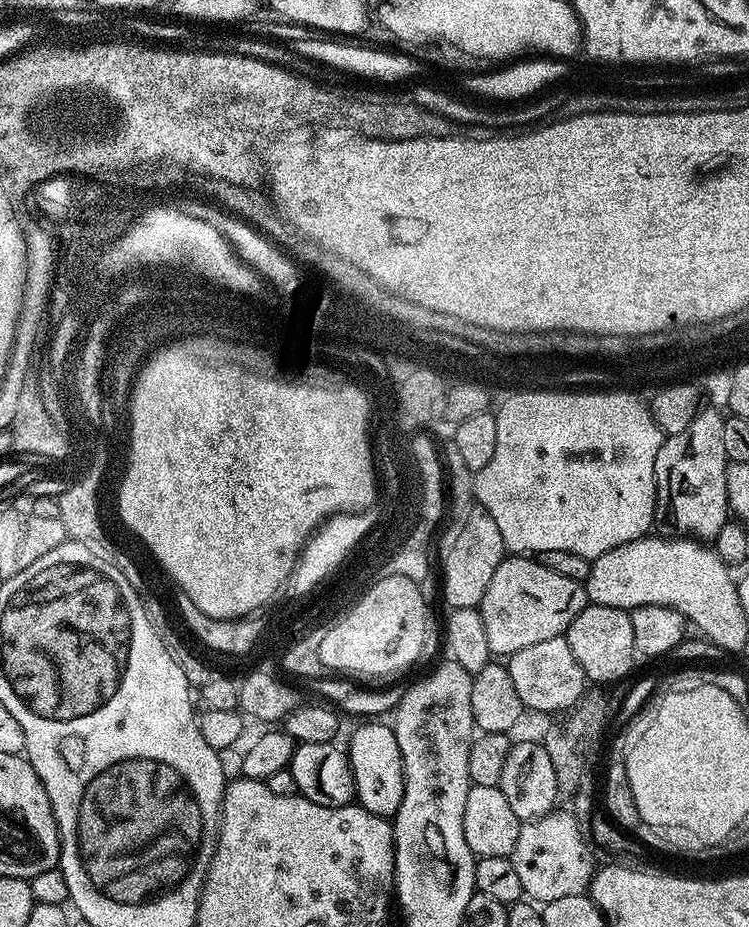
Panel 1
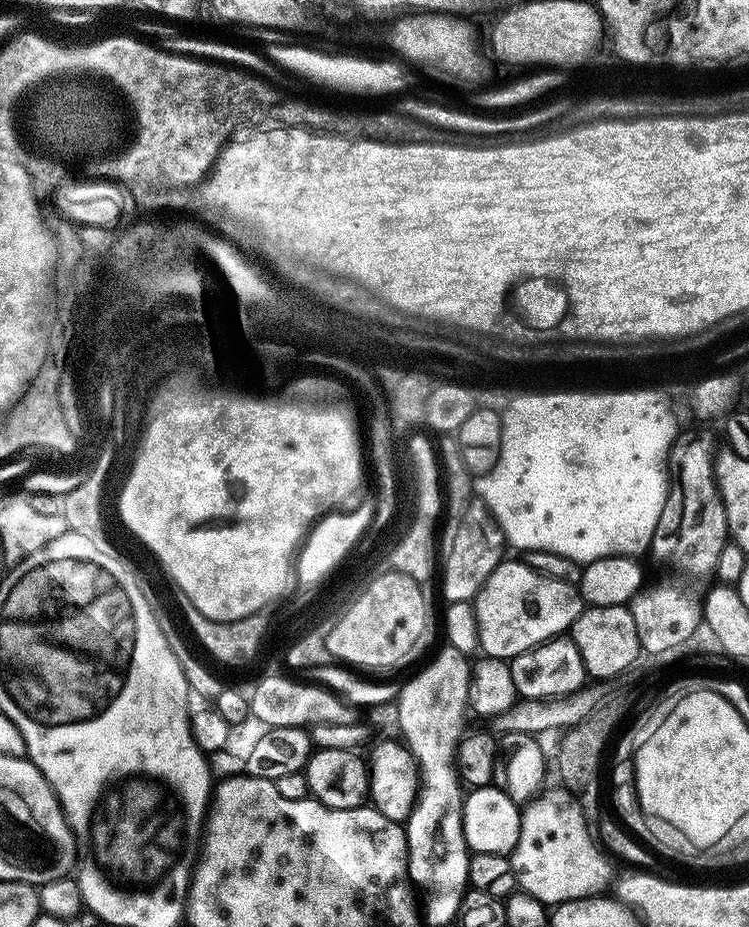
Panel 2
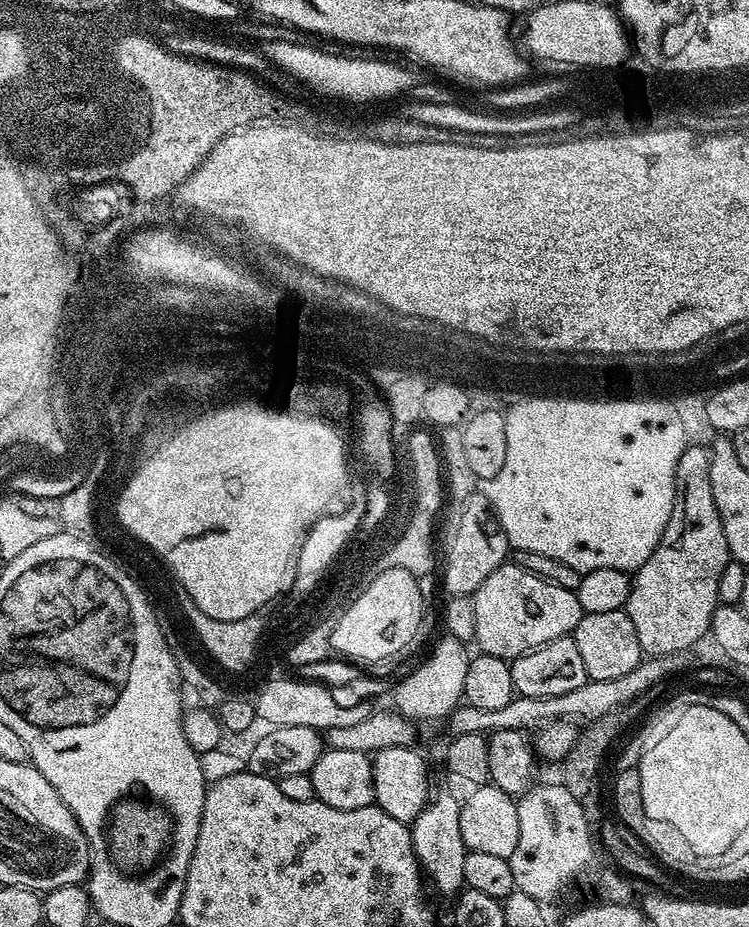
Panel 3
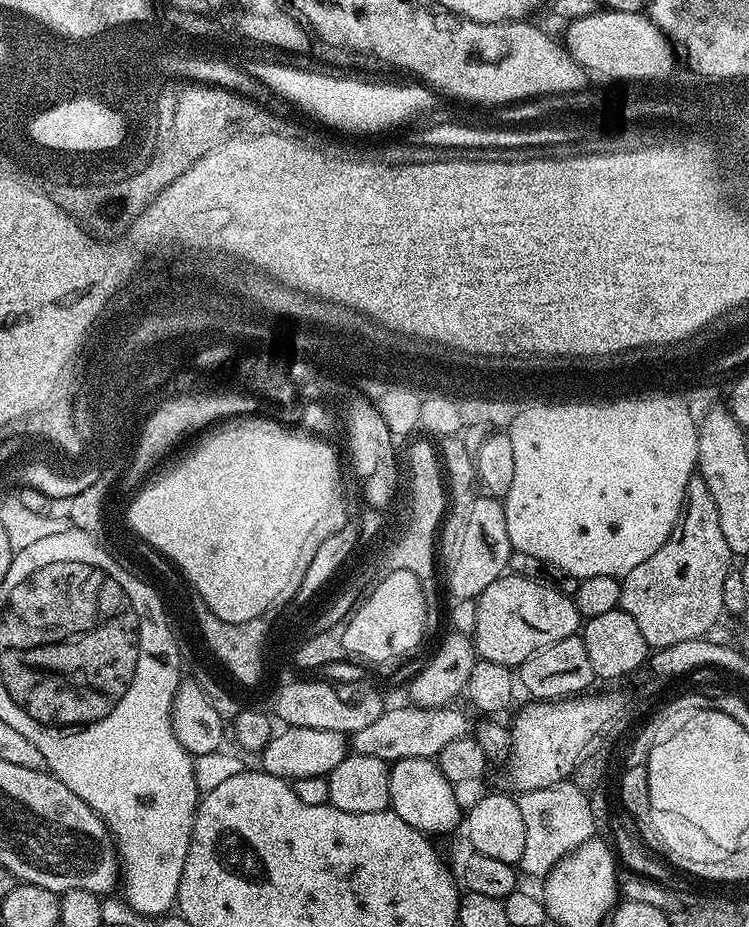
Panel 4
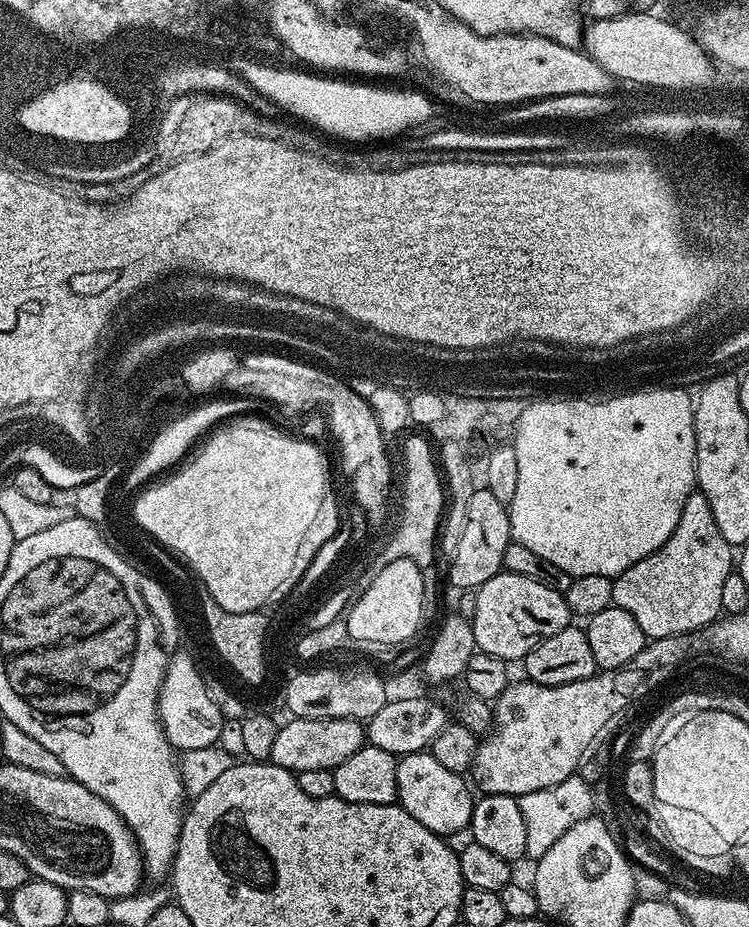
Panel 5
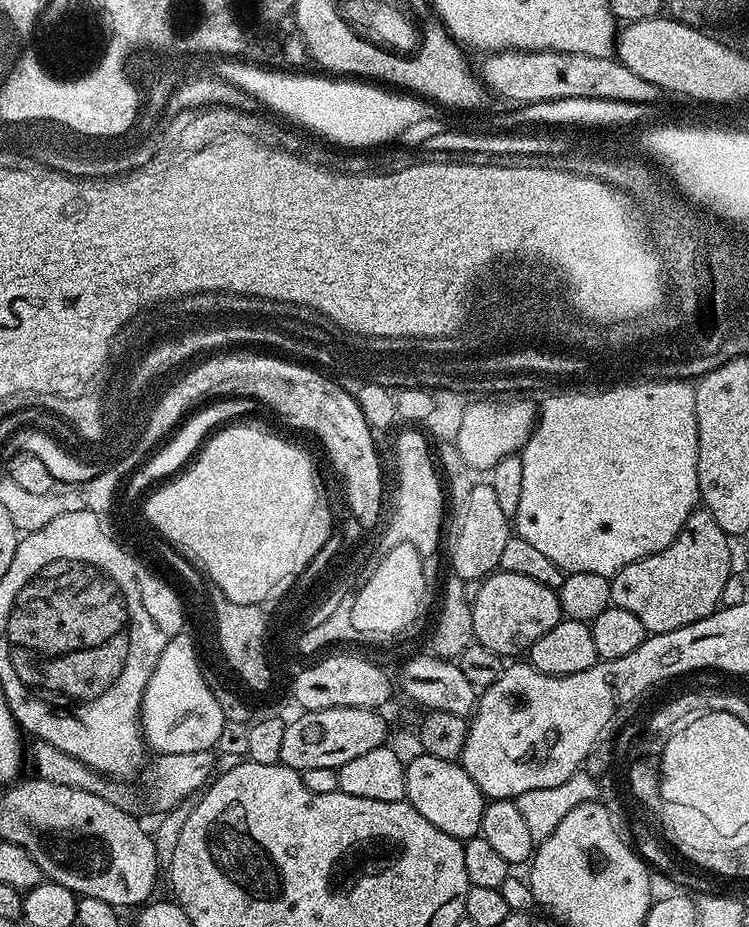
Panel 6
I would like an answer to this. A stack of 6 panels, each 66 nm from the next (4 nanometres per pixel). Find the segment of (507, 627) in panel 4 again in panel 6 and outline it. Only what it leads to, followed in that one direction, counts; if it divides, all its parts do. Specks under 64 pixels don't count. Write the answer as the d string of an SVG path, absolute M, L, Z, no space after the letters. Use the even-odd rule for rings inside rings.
M495 571L481 583L478 590L478 598L471 600L472 617L474 618L475 643L494 650L502 658L512 658L515 652L523 653L546 630L554 630L562 618L560 610L560 598L555 588L542 586L542 582L534 582L534 578L522 578L522 574L510 574L509 572Z

